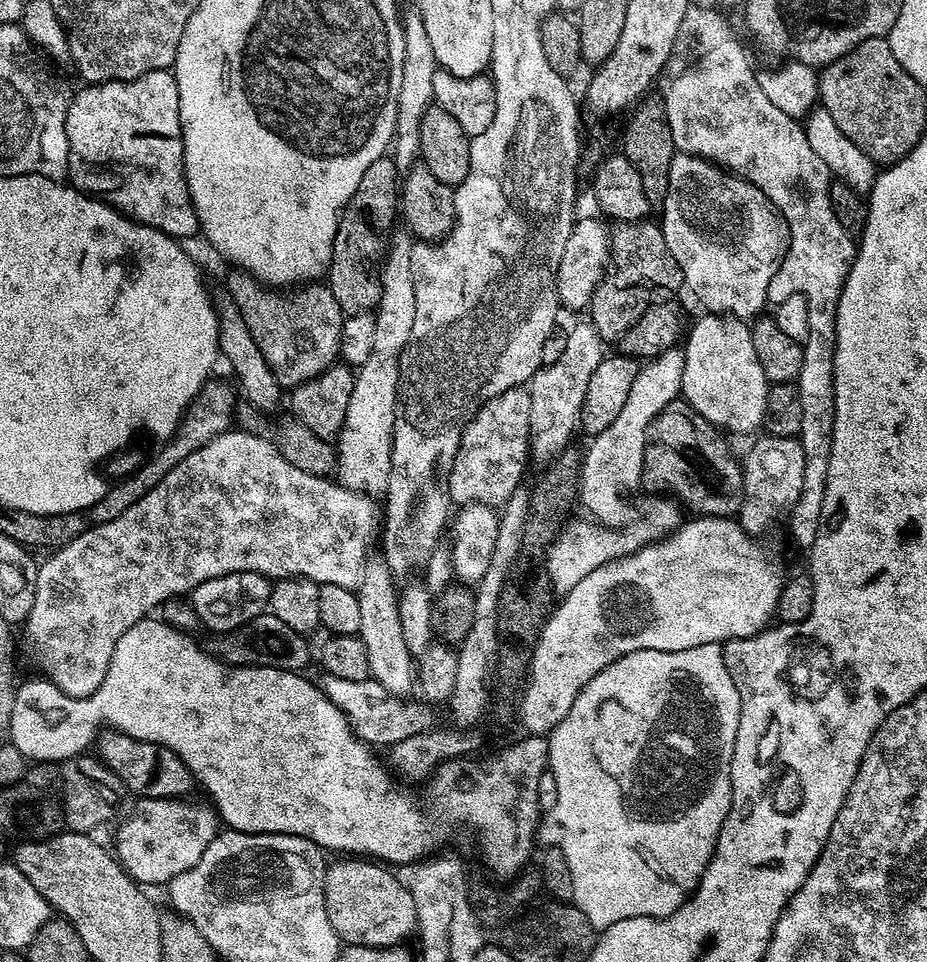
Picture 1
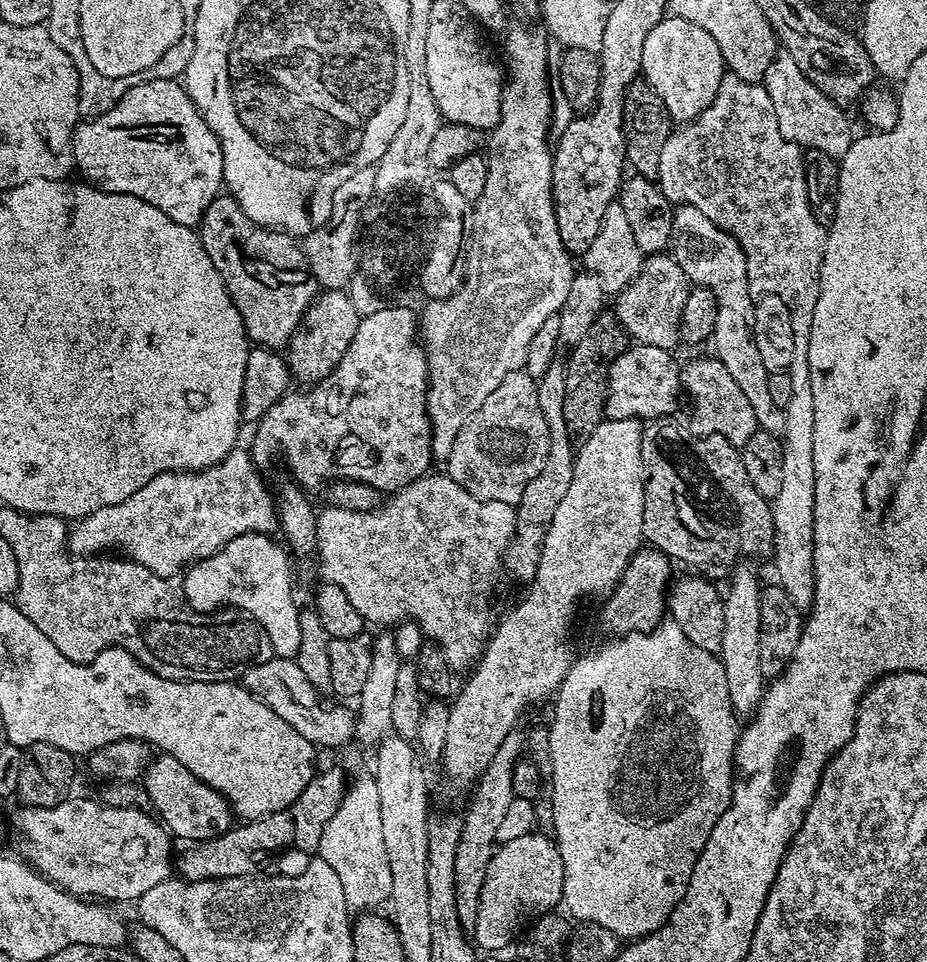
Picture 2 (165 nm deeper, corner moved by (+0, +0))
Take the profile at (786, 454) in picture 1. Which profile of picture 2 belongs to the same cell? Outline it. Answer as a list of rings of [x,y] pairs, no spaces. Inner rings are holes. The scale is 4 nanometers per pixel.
[[[748,566],[739,567],[732,575],[732,585],[729,586],[728,592],[723,593],[722,599],[724,602],[724,629],[722,630],[722,642],[720,643],[719,657],[723,663],[724,669],[726,670],[726,678],[728,679],[728,689],[730,690],[730,696],[732,698],[732,707],[735,708],[737,717],[744,718],[744,716],[751,717],[753,713],[757,711],[760,707],[760,703],[764,698],[764,693],[766,691],[766,679],[764,680],[764,660],[766,661],[766,653],[764,650],[764,643],[762,642],[762,638],[760,637],[761,632],[761,622],[763,610],[760,608],[760,602],[762,597],[762,588],[760,584],[760,580],[755,576],[754,573],[751,572],[750,569],[744,568]]]

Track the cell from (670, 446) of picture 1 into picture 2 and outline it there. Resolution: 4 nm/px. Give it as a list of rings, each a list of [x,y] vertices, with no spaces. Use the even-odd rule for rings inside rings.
[[[656,418],[644,428],[642,438],[642,466],[644,467],[644,509],[642,510],[642,530],[644,540],[647,541],[655,551],[663,552],[673,561],[681,560],[684,564],[697,564],[700,568],[730,568],[735,569],[737,565],[747,556],[768,556],[773,555],[776,544],[776,526],[772,521],[772,505],[765,500],[762,494],[750,482],[750,474],[746,474],[746,466],[740,457],[741,449],[732,444],[725,436],[706,436],[691,427],[683,428],[675,424],[672,418]]]

